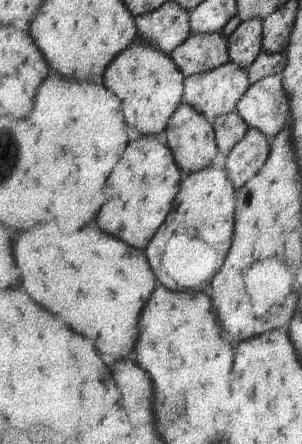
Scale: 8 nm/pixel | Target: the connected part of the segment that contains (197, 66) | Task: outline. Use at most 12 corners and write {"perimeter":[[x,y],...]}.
{"perimeter":[[193,34],[170,58],[186,78],[231,61],[229,37]]}

